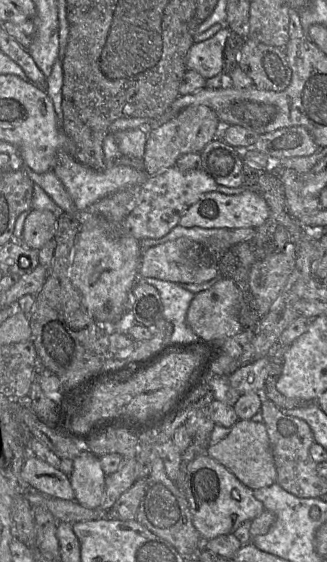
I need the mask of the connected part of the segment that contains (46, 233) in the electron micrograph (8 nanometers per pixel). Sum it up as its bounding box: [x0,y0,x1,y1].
[22,209,57,250]

